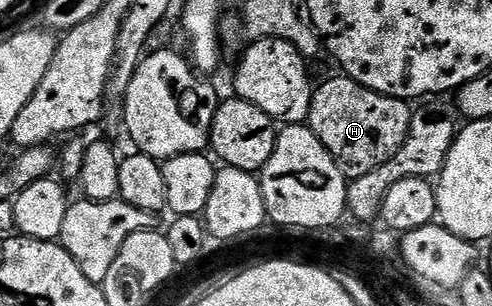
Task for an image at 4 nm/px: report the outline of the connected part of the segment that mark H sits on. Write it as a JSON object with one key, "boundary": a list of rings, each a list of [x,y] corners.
{"boundary":[[[338,76],[312,92],[306,124],[321,139],[343,176],[352,182],[361,175],[369,175],[369,171],[377,171],[381,163],[389,163],[401,151],[409,135],[413,109],[404,98],[381,95],[349,76]]]}

